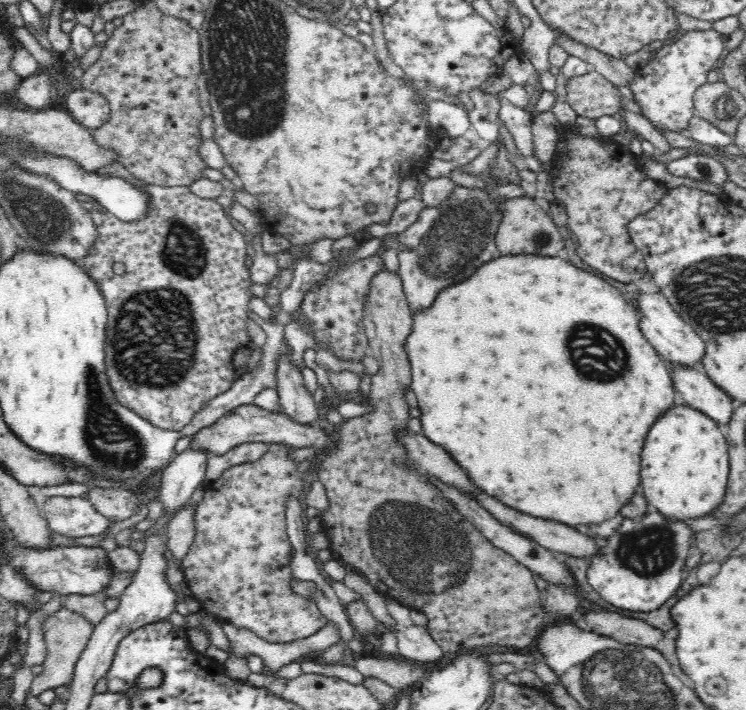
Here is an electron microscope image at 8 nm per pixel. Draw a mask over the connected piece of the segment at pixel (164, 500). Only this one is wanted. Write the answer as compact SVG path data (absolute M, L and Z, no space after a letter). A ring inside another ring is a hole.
M186 449L175 457L164 467L162 474L162 482L160 484L159 502L164 508L163 514L173 513L172 518L176 518L176 514L180 514L182 510L189 504L191 497L195 491L201 486L206 473L206 453L202 451L194 451Z

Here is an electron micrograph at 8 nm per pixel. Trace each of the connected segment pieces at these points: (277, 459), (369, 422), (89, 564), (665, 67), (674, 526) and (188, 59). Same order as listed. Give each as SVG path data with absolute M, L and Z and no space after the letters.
M270 443L267 452L259 459L246 462L240 465L230 467L224 474L218 478L215 482L212 482L206 486L206 493L204 494L204 500L198 504L198 510L196 510L196 540L192 546L190 546L190 552L188 556L181 559L183 573L185 574L185 582L192 590L192 596L197 599L201 605L201 610L224 620L225 622L232 624L241 629L251 630L254 634L260 636L264 640L271 643L285 643L293 640L300 640L312 636L315 632L318 632L324 626L327 626L330 621L324 617L316 605L316 601L312 596L304 596L293 591L293 583L297 580L293 575L291 569L291 553L294 550L290 543L290 537L288 537L288 531L286 527L286 502L290 498L301 498L304 501L304 494L306 492L306 482L304 473L300 474L298 466L301 462L293 459L291 456L291 447L288 444L282 443Z
M380 272L372 279L369 297L365 304L364 320L365 331L369 340L369 353L371 353L377 360L378 371L371 375L371 391L370 396L373 403L371 412L366 413L362 418L357 417L353 419L345 419L344 424L335 429L336 436L338 436L334 450L326 451L326 460L320 464L320 472L318 478L320 483L324 485L328 499L330 499L330 508L326 512L320 513L324 519L324 533L332 541L330 549L334 551L336 557L345 565L353 565L353 568L359 570L370 584L382 592L385 596L390 595L394 597L400 604L417 609L424 613L430 624L428 624L429 633L436 639L436 642L442 647L445 652L461 652L467 653L470 650L478 649L480 646L505 646L512 649L522 649L526 646L536 645L537 638L548 624L548 617L544 609L544 601L542 592L536 589L536 581L532 577L534 573L528 567L522 566L514 558L504 553L501 549L494 547L472 523L466 521L466 518L458 511L456 507L450 503L444 493L430 483L428 475L422 475L415 467L415 463L407 456L405 444L401 442L401 437L409 433L408 421L411 419L409 415L410 407L405 399L405 392L410 389L410 360L406 358L405 344L407 336L411 333L413 327L413 316L410 312L408 301L406 300L402 281L398 275L392 272Z
M9 534L10 542L6 544L6 551L10 555L11 566L21 568L21 572L36 588L44 592L68 594L98 595L109 587L113 574L111 564L108 559L108 551L103 547L87 548L86 546L76 546L74 548L54 547L50 550L29 550L23 548Z
M716 30L687 32L680 40L676 40L674 44L663 44L652 57L652 60L637 71L635 79L631 82L631 89L634 92L637 104L639 104L638 110L656 129L660 129L660 131L686 131L690 118L696 114L695 106L693 105L694 93L698 90L698 87L707 82L708 72L713 70L720 56L724 54L727 48L726 37L728 36L721 36Z
M662 513L648 514L640 520L624 519L620 530L608 538L608 546L604 546L604 554L592 557L587 570L587 579L598 592L602 600L624 611L651 612L662 608L666 598L670 598L682 585L682 570L689 557L692 541L692 530L687 522L673 522Z
M153 2L146 5L141 4L139 7L124 16L124 22L120 28L114 30L112 38L101 50L102 54L98 61L95 61L89 69L85 70L84 76L81 78L82 86L84 89L98 93L102 95L108 102L110 107L110 120L94 131L94 139L96 143L103 148L111 148L119 154L119 160L128 169L131 175L134 175L137 179L140 179L143 184L154 185L161 187L175 187L175 186L187 186L200 180L203 177L203 171L209 166L204 162L204 159L200 156L199 146L204 144L204 138L201 135L201 121L204 118L201 103L204 99L203 95L198 91L196 80L199 75L203 73L201 68L201 43L199 40L199 32L190 28L188 22L179 20L172 16L162 13Z

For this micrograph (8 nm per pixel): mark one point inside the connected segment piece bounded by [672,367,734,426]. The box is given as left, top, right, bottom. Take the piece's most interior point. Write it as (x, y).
(699, 392)

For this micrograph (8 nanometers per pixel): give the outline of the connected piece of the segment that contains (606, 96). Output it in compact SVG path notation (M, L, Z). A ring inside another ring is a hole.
M593 70L580 77L566 78L565 89L564 98L578 117L593 121L601 116L624 118L622 93L614 83Z

